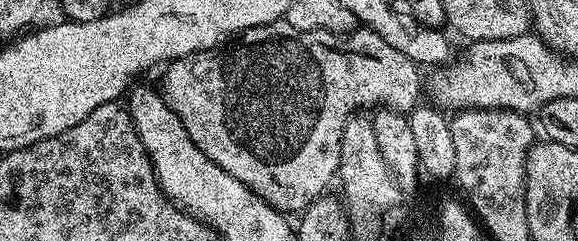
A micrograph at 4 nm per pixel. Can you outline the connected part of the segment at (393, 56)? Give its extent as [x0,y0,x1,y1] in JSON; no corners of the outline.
[159,26,422,214]

